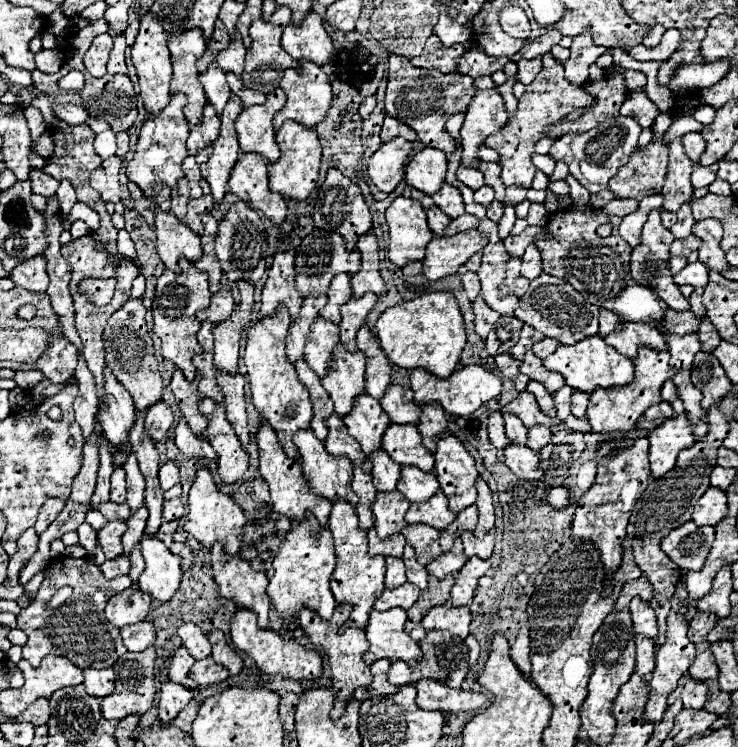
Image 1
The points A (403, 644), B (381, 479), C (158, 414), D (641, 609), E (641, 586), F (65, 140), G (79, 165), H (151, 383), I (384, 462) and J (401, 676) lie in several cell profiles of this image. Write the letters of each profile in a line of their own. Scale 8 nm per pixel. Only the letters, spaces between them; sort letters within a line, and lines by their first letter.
A
B I
C
D
E
F G
H
J

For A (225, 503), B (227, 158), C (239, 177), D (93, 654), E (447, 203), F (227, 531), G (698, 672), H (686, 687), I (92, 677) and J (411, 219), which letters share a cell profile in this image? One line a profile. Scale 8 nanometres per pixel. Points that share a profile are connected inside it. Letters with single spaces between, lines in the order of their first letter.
A F
B
C
D
E
G
H
I
J

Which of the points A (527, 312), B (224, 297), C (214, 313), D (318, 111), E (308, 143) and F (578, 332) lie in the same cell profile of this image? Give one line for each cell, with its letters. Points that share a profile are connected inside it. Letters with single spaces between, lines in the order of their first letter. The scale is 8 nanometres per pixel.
A F
B C
D
E

